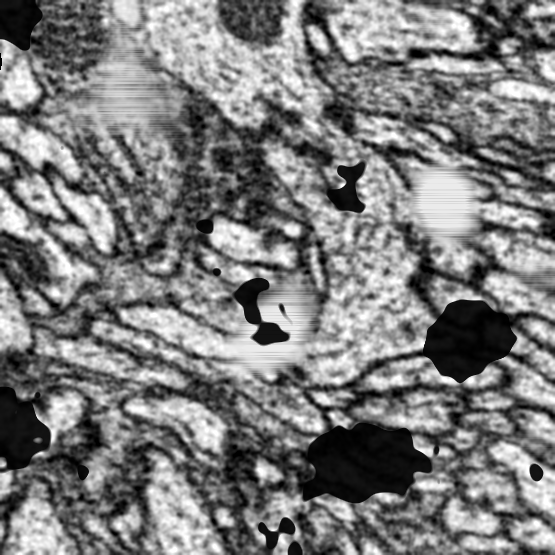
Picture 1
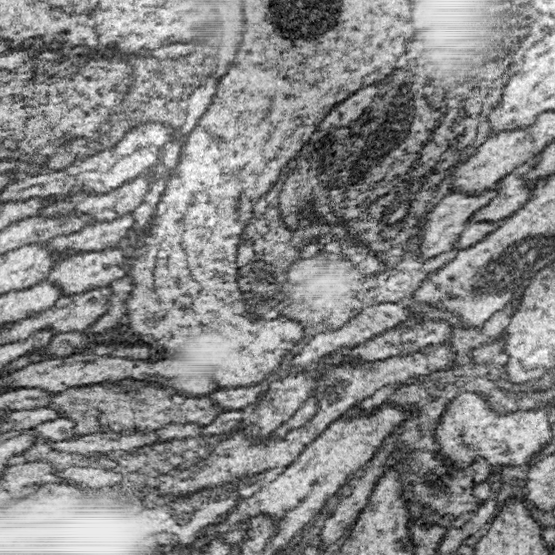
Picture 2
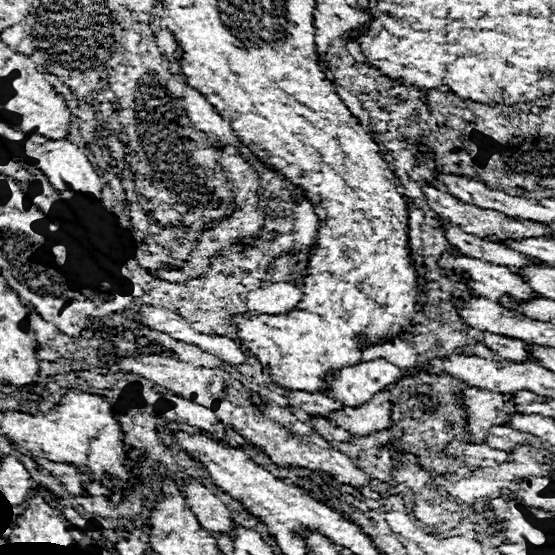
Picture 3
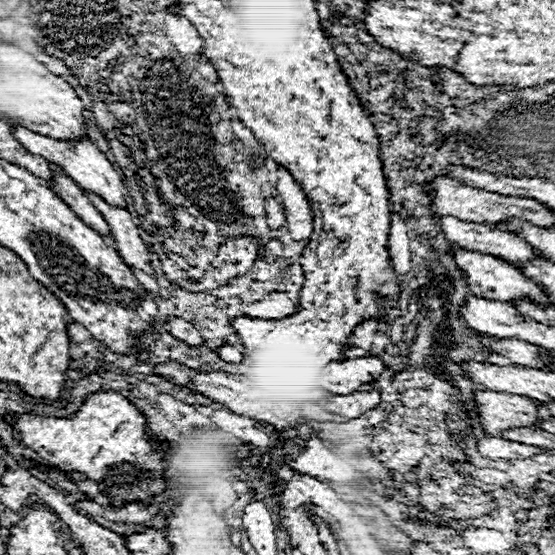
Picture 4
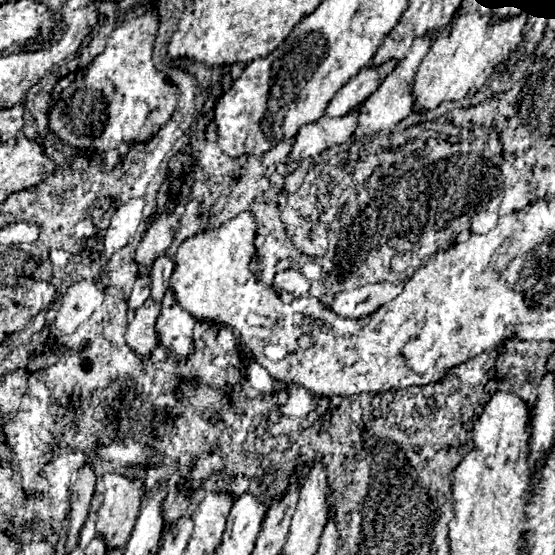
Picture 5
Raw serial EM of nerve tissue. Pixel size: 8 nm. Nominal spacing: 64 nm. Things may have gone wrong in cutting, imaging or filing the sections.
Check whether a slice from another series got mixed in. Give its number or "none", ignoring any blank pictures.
none

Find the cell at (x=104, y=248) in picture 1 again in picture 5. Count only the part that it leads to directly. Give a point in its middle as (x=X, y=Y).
(x=310, y=142)

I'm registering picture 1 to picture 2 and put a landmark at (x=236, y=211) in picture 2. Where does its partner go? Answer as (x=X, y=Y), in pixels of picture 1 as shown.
(x=313, y=190)

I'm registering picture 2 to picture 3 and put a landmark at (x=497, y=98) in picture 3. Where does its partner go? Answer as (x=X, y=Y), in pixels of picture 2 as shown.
(x=55, y=86)

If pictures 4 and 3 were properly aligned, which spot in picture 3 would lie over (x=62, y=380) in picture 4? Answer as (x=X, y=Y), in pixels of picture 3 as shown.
(x=41, y=380)

